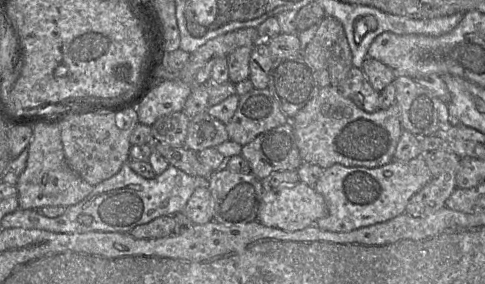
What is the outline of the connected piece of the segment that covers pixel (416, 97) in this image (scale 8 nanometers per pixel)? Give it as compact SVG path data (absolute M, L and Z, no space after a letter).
M397 76L394 81L396 88L396 103L400 109L400 123L405 131L421 138L435 135L443 127L453 123L447 103L434 96L429 90L419 85L415 80L407 76Z

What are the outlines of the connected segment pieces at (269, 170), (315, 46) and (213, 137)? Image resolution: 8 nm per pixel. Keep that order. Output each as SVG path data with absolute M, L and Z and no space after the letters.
M291 121L258 135L242 147L241 155L260 180L277 171L297 171L303 163Z
M331 16L320 22L303 57L313 68L319 87L339 87L353 67L352 53L342 24Z
M204 111L190 119L184 146L198 153L229 139L226 125Z

